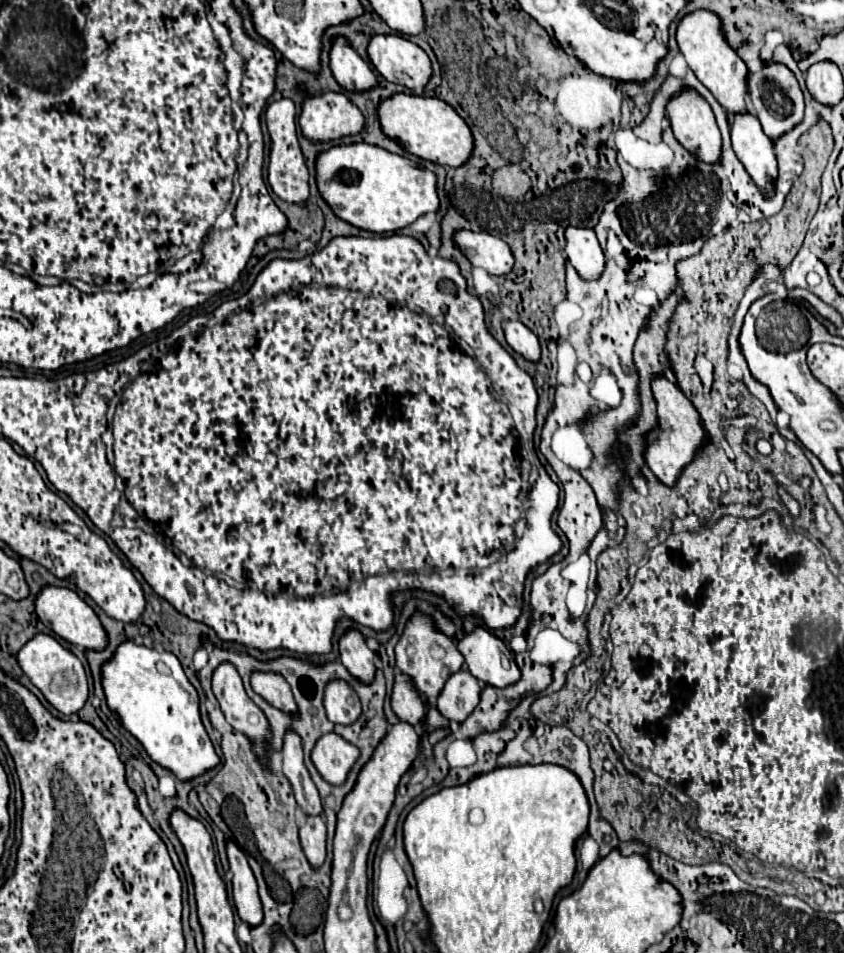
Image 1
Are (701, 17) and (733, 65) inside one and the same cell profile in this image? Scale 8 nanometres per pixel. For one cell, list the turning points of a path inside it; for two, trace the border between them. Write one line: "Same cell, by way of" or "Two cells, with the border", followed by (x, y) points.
Same cell, by way of (708, 44)

